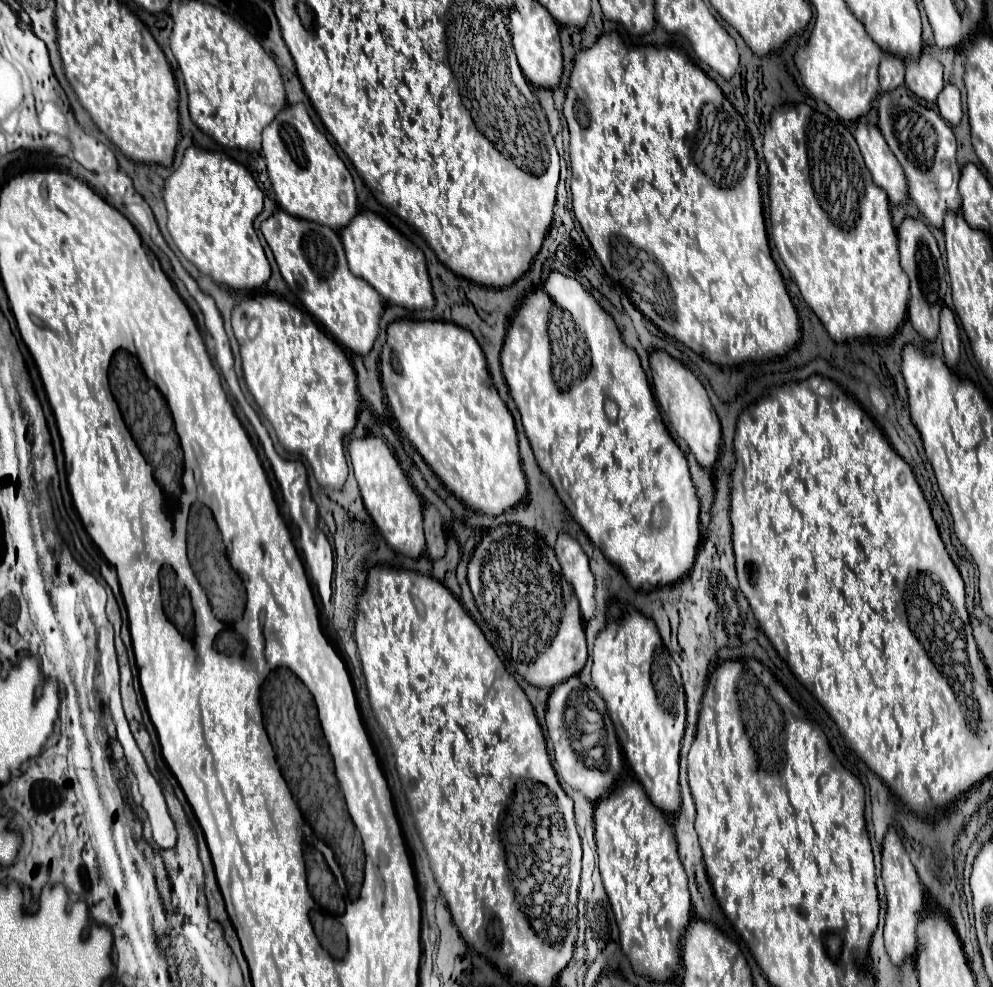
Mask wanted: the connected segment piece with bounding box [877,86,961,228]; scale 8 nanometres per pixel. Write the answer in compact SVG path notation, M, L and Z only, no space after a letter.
M897 88L895 92L881 92L877 98L877 116L879 116L879 130L885 136L891 152L903 166L909 198L921 210L929 224L935 228L943 228L943 216L947 210L961 208L959 196L959 166L955 160L957 142L941 116L921 106L907 88Z

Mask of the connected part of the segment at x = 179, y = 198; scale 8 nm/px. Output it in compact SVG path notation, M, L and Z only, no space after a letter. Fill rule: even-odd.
M191 146L185 150L181 166L165 180L163 200L169 212L167 228L171 238L183 256L191 260L205 276L233 290L257 290L269 280L269 262L253 230L253 220L263 210L263 192L243 164L231 160L225 152L211 152L199 146Z

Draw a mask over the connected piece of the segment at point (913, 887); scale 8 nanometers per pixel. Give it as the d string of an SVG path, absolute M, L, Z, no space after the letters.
M891 826L883 840L883 882L885 882L885 898L887 898L887 914L885 914L885 948L895 966L901 966L907 956L913 956L917 950L915 928L919 922L919 914L923 910L923 886L919 882L917 870L911 864L895 828Z

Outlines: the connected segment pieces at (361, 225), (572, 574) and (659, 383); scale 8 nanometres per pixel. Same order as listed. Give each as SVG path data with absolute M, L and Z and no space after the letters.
M359 212L355 220L351 220L351 224L341 230L341 240L351 272L357 278L369 282L387 302L409 310L433 308L433 292L427 274L425 254L375 212Z
M559 532L557 544L555 544L555 554L557 554L557 560L561 562L563 578L569 584L573 584L573 588L575 588L583 618L591 620L595 614L595 604L593 604L595 580L589 570L587 554L579 546L579 542L573 536L569 536L567 532Z
M655 350L649 362L653 370L655 398L661 410L667 414L673 430L687 442L689 450L693 452L693 456L703 468L713 468L713 464L717 462L717 452L721 444L721 424L711 406L707 390L689 368L685 368L679 360L675 360L663 350Z

